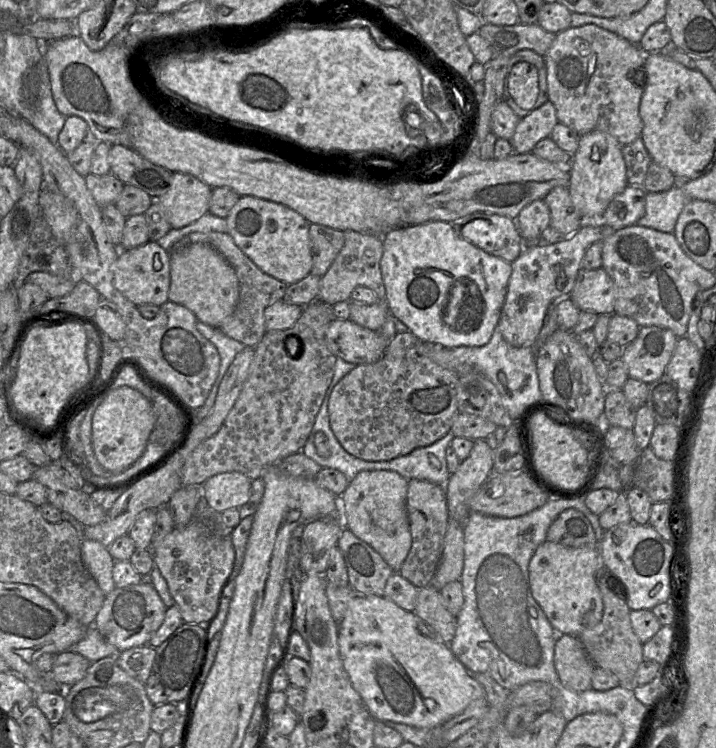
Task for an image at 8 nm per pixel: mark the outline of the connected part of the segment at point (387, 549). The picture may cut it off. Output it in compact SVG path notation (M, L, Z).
M366 470L350 481L341 495L341 520L345 528L378 552L399 573L412 545L406 507L408 480L396 471Z

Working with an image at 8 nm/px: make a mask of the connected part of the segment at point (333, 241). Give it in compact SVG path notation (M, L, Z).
M311 224L309 238L312 253L310 274L322 277L344 246L344 232L324 225Z

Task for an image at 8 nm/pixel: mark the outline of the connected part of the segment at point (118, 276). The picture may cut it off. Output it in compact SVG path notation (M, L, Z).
M157 242L147 243L128 250L120 250L114 264L114 286L136 306L153 304L158 307L168 301L171 284L170 252Z

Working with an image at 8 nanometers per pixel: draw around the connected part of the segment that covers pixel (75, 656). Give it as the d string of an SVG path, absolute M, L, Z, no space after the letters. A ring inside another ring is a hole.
M63 651L55 654L51 675L62 686L71 686L84 678L91 662L78 653Z

